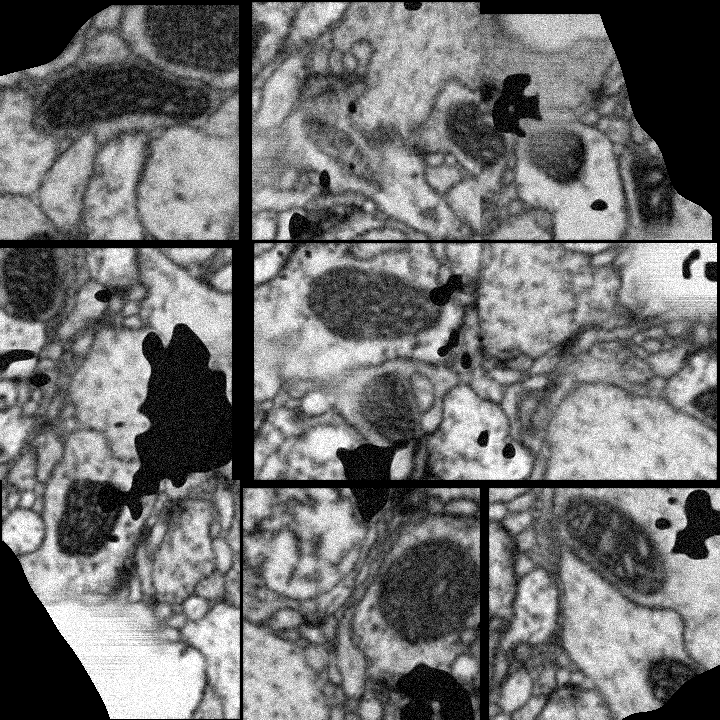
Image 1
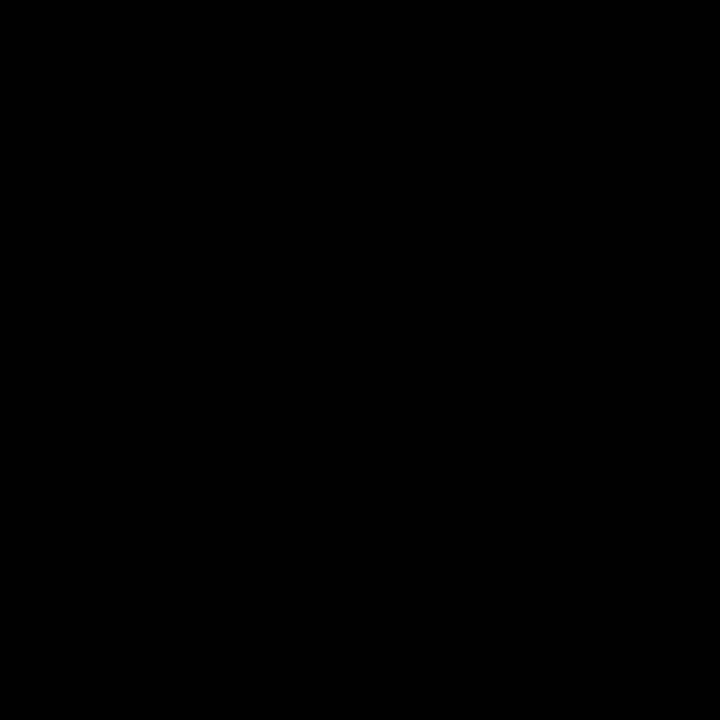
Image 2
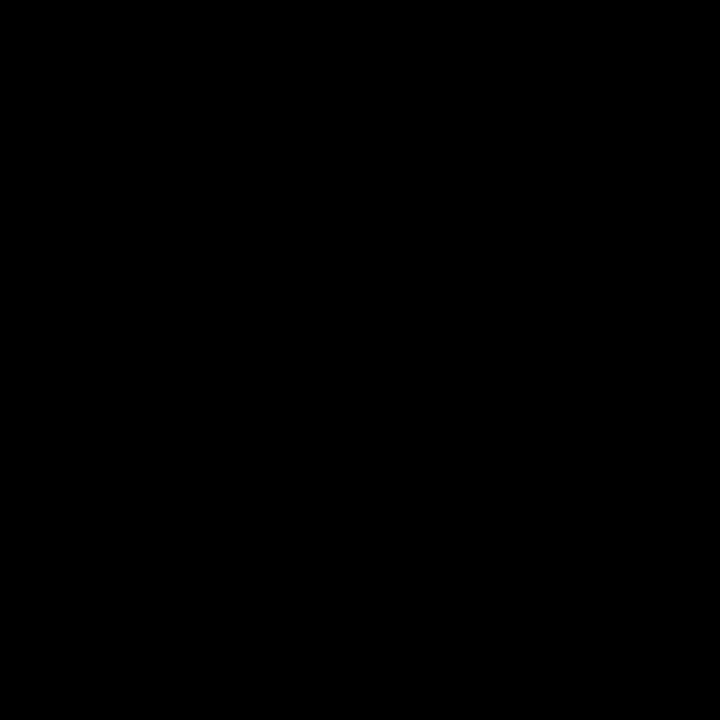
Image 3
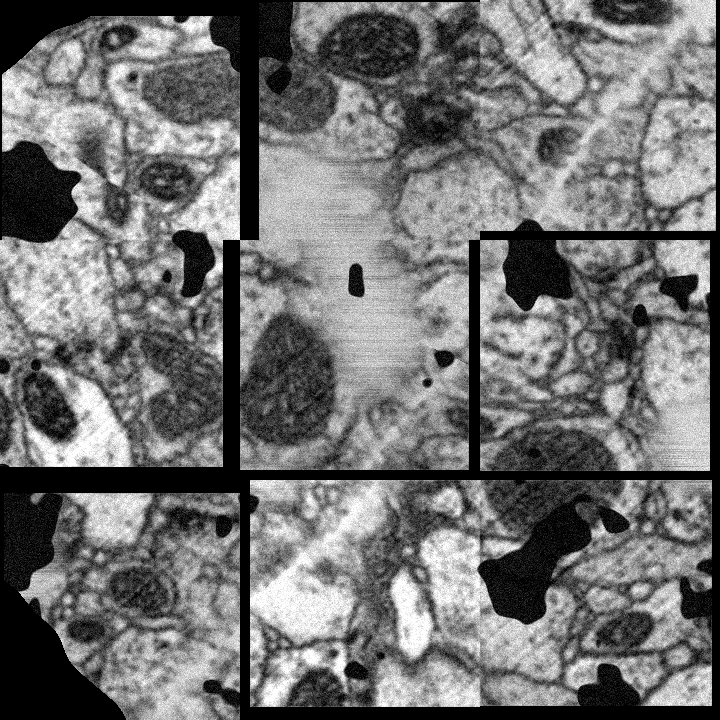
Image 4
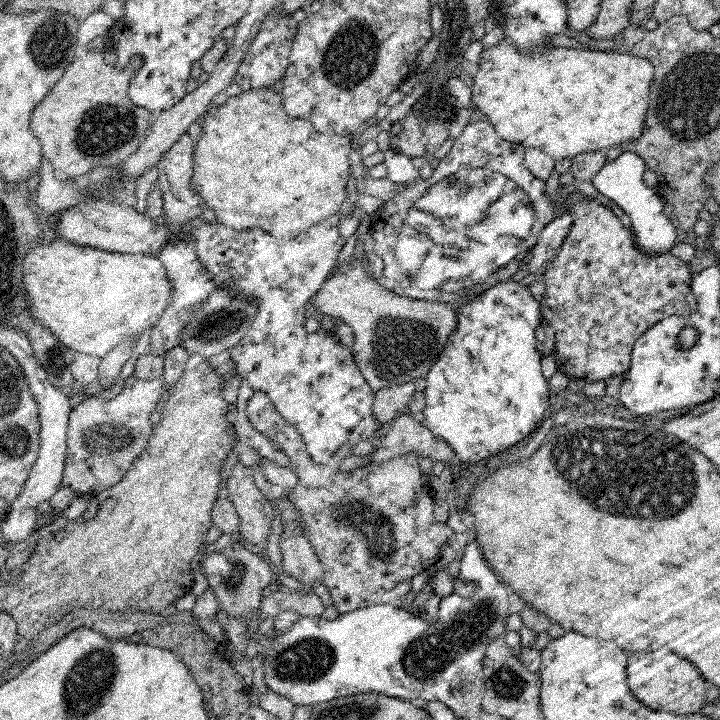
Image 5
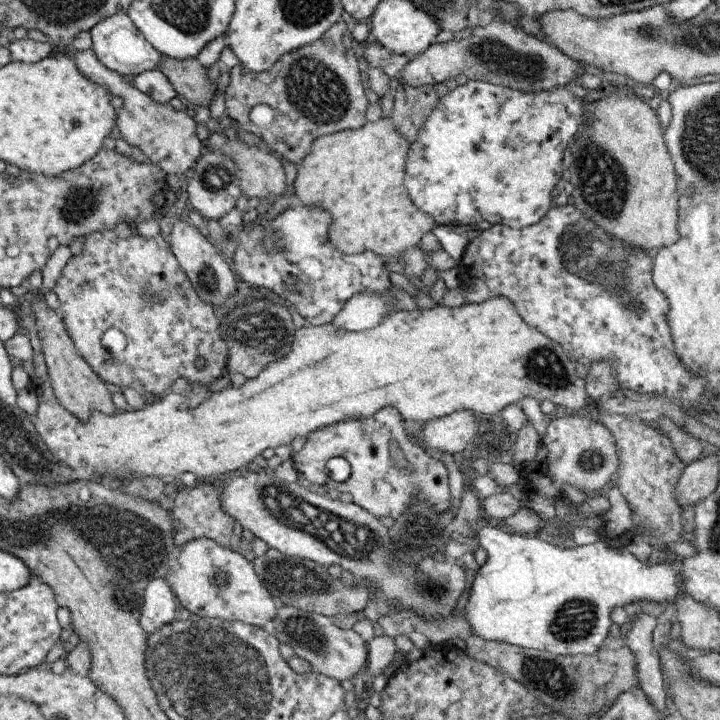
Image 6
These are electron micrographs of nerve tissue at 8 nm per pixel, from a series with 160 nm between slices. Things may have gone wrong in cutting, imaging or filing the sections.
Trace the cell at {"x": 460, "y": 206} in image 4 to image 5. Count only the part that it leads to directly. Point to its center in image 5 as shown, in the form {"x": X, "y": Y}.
{"x": 259, "y": 169}

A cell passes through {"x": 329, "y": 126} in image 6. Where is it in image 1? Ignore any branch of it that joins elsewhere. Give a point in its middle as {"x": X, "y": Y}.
{"x": 186, "y": 557}

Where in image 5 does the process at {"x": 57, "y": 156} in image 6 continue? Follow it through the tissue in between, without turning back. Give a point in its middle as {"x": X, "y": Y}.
{"x": 566, "y": 102}

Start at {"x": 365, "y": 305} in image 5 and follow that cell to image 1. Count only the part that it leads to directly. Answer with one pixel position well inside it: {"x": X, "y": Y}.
{"x": 379, "y": 403}

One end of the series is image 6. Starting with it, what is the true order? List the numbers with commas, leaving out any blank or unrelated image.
6, 4, 1, 5

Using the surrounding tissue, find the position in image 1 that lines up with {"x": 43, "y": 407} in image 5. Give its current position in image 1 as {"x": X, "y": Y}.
{"x": 232, "y": 70}

